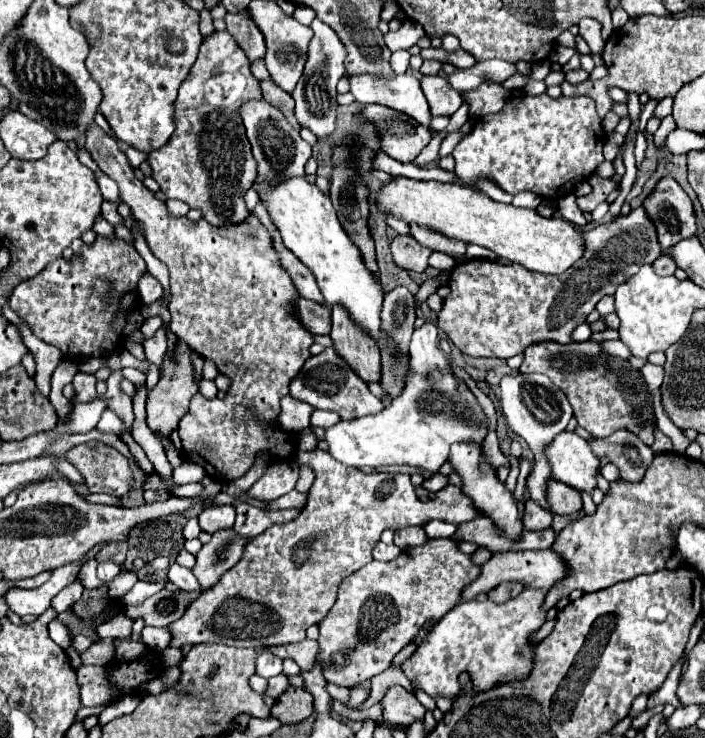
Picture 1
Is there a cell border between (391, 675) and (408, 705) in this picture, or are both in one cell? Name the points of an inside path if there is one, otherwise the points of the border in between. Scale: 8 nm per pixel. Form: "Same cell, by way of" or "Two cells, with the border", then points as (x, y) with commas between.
Two cells, with the border (380, 702), (385, 697), (385, 694), (394, 685), (402, 686), (402, 688), (404, 688), (405, 690), (408, 690), (410, 691), (410, 693), (415, 694)

